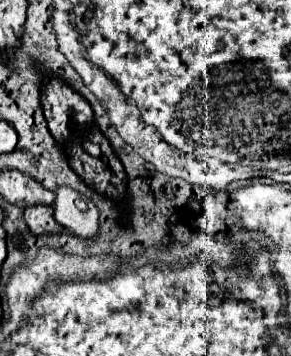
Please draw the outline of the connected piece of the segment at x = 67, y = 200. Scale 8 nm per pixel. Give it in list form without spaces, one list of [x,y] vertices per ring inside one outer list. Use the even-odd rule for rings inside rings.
[[[59,188],[55,194],[55,220],[77,238],[95,238],[99,232],[95,204],[71,188]]]

